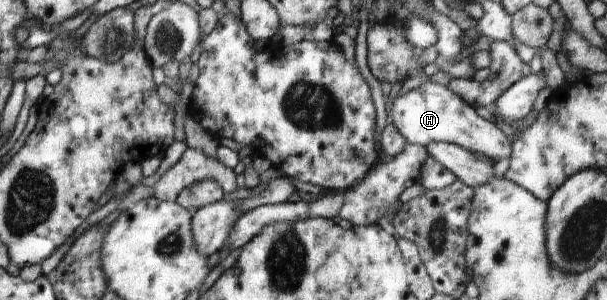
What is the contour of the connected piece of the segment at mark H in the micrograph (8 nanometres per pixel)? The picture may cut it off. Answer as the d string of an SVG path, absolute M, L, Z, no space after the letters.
M424 80L421 89L409 90L405 95L398 95L394 99L391 107L391 115L393 125L406 139L406 143L417 144L423 147L431 142L455 144L468 149L474 154L483 154L485 159L489 159L493 163L511 157L512 145L503 131L493 121L479 116L471 104L463 101L459 95L455 94L447 86Z

